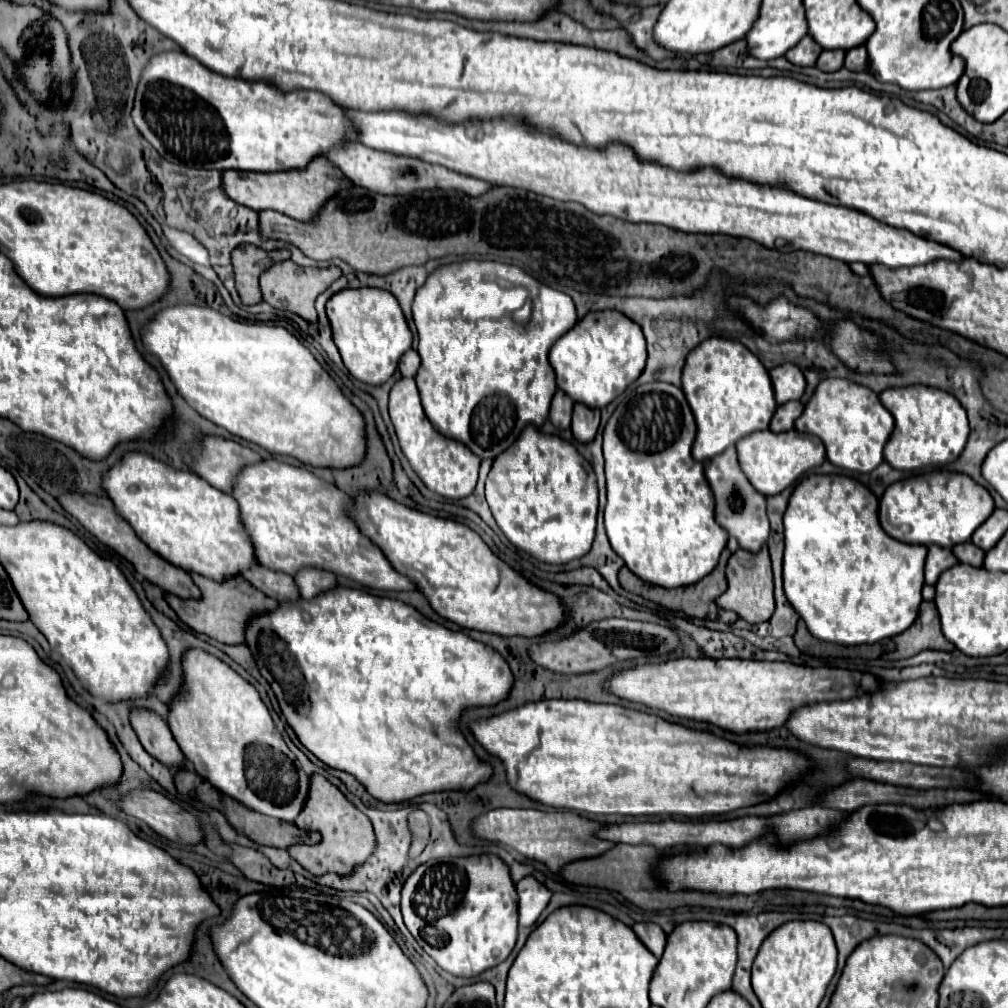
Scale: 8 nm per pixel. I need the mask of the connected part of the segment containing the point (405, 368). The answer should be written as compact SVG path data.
M410 348L406 354L402 354L402 358L398 362L398 368L400 368L402 376L410 376L410 378L416 376L418 366L420 366L420 356L418 356L418 352L414 348Z

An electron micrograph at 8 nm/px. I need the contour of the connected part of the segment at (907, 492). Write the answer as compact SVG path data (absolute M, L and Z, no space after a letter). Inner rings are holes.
M932 470L894 482L880 500L882 528L900 542L924 546L938 544L952 548L958 542L966 542L992 512L994 500L984 486L966 478L966 474L948 470Z

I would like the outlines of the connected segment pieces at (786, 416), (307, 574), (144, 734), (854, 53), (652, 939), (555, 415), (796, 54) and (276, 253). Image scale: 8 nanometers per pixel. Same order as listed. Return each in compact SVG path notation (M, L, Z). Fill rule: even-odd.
M794 400L794 402L786 402L782 406L778 406L778 410L774 412L772 416L772 422L770 422L770 430L772 432L786 432L790 428L794 428L794 420L802 414L804 406Z
M302 568L302 572L298 572L294 578L304 600L314 600L318 594L338 586L338 580L332 572L324 572L318 568Z
M134 706L130 708L130 724L148 754L158 758L162 764L170 766L172 772L184 766L186 758L178 750L178 744L174 742L174 736L160 714L148 708Z
M856 46L856 48L850 48L846 52L846 60L844 60L844 66L852 72L862 72L868 68L868 54L866 54L866 46Z
M638 922L638 924L632 926L632 930L638 934L638 938L644 942L644 946L656 958L662 956L662 950L666 946L666 934L658 924L654 924L654 922Z
M558 390L558 392L554 394L554 398L552 398L552 408L550 408L550 420L552 420L552 424L554 424L556 428L560 428L560 430L570 428L572 406L574 406L574 400L572 400L566 392Z
M806 36L786 54L786 58L796 66L814 66L820 52L822 46L812 36Z
M240 244L232 252L232 266L236 274L236 290L242 304L258 304L262 302L258 278L262 270L270 268L274 262L288 260L288 250L272 250L266 252L254 244Z

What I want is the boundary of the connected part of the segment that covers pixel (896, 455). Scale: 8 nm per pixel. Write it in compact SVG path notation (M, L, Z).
M914 384L904 388L886 388L880 402L894 416L894 430L886 442L886 462L896 470L918 470L924 466L942 466L954 462L966 444L968 418L962 404L948 392Z

